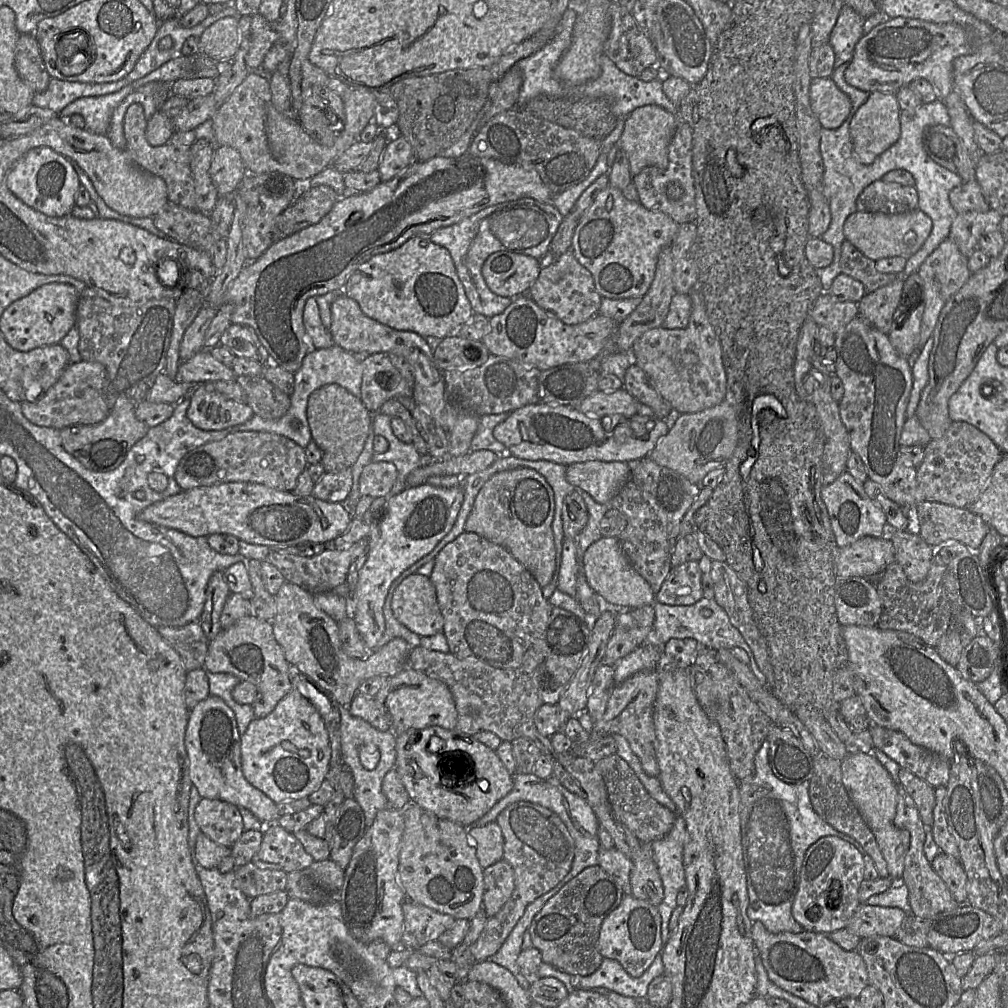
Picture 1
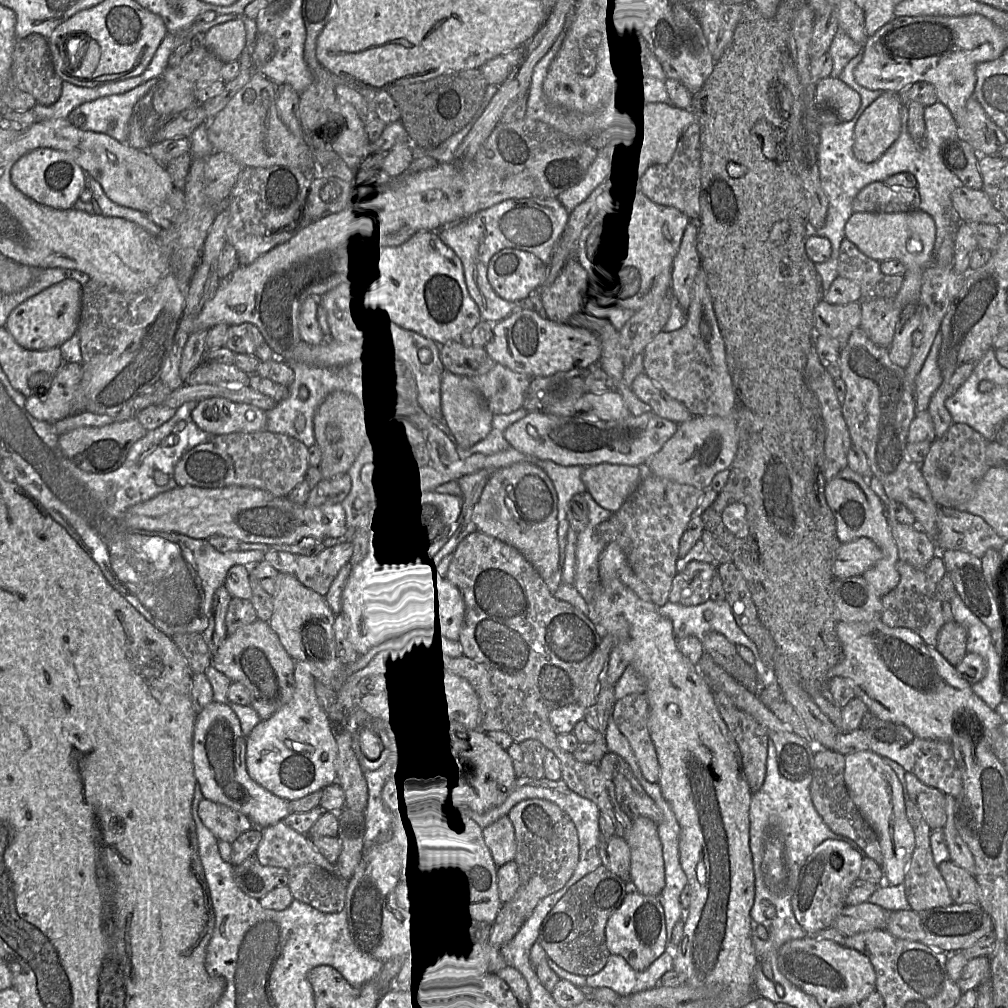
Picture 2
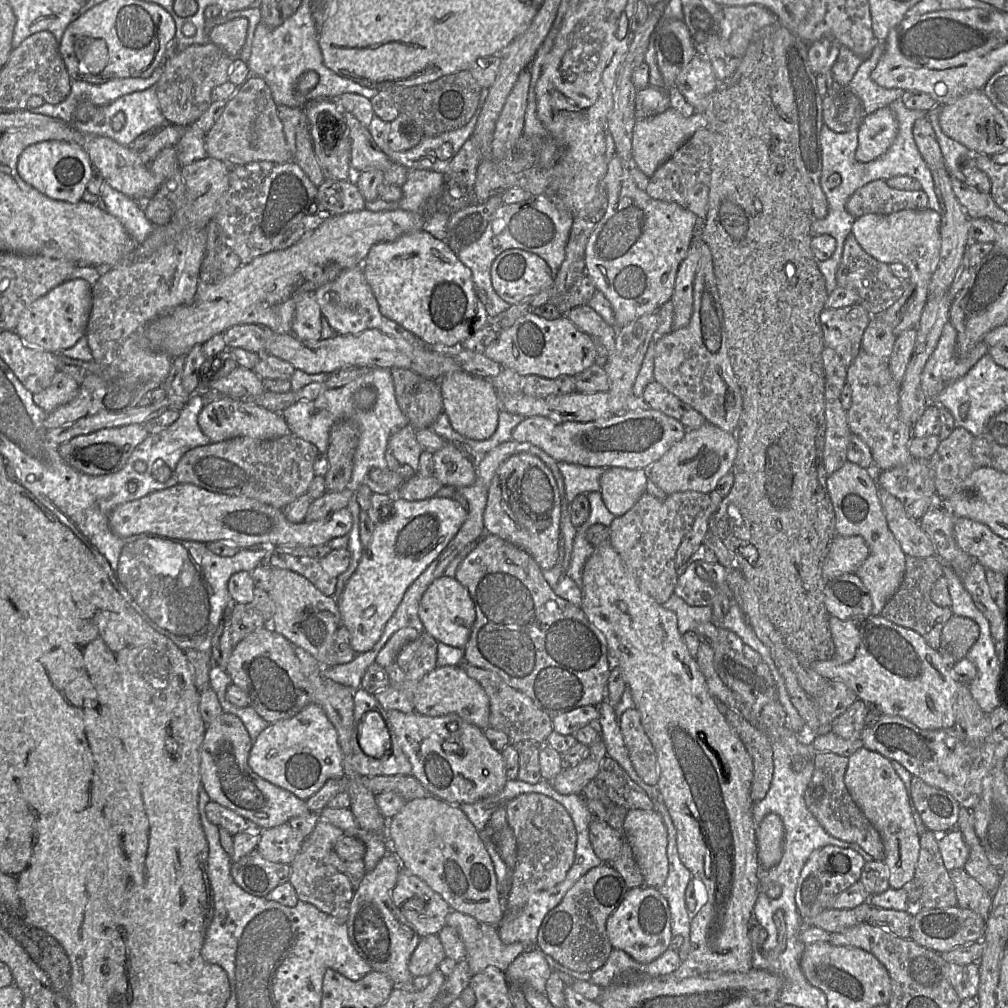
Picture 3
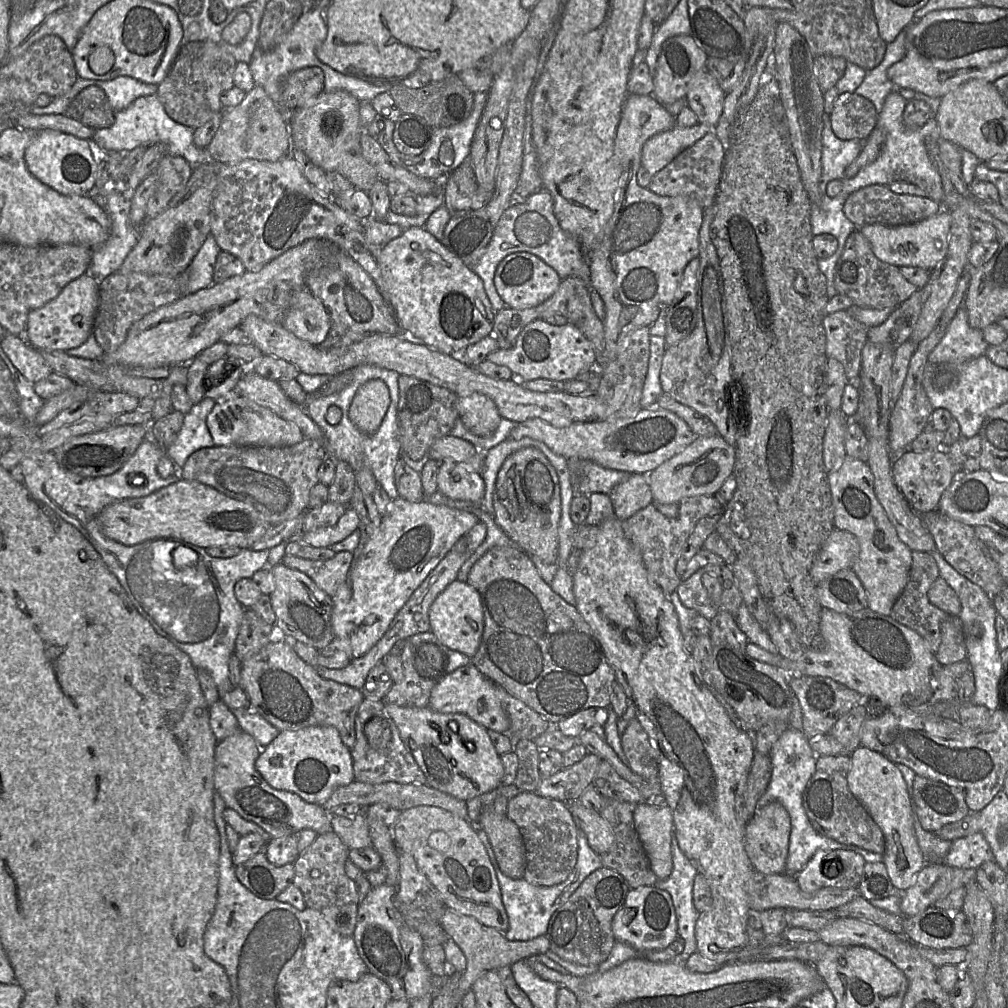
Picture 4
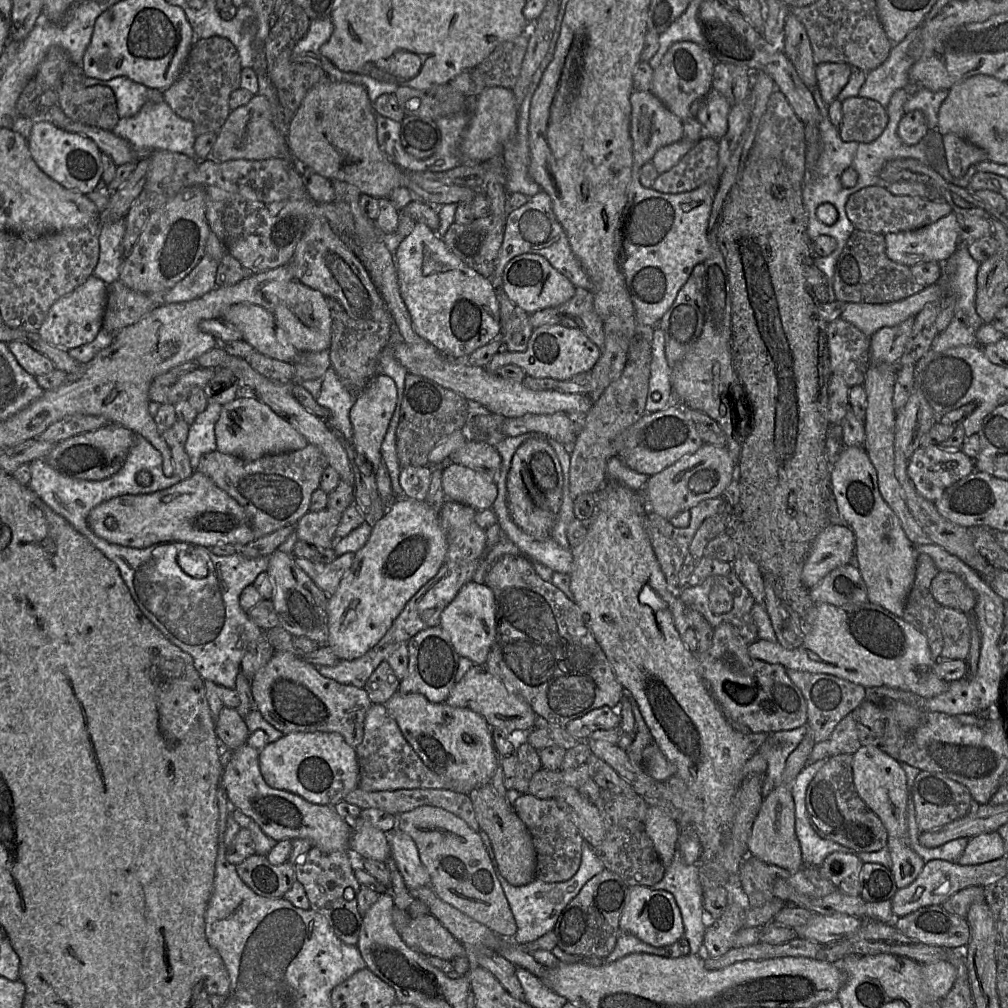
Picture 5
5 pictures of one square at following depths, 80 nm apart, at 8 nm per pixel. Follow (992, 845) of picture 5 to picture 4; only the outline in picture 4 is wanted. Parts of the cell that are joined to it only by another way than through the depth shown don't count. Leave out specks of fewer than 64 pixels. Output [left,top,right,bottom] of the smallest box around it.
[944,832,993,869]

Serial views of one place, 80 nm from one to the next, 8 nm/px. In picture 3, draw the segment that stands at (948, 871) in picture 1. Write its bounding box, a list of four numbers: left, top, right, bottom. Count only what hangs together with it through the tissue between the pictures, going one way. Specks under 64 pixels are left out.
[949,869,992,920]

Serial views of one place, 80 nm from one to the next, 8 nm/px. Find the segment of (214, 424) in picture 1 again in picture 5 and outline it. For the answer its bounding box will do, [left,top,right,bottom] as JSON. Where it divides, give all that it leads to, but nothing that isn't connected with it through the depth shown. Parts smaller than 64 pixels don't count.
[215,388,309,460]

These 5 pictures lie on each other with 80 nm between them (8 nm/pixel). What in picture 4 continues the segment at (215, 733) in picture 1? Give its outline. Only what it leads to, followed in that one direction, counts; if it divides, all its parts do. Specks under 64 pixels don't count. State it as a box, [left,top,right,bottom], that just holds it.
[214,729,332,838]

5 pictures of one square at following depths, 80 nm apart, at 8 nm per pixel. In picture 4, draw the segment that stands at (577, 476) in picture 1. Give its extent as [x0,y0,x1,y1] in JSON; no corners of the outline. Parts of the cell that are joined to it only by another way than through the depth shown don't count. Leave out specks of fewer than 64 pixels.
[609,474,653,521]

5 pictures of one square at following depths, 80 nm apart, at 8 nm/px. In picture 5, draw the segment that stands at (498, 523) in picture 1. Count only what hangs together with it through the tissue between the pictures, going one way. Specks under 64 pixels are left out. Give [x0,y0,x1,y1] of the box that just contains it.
[507,437,563,541]

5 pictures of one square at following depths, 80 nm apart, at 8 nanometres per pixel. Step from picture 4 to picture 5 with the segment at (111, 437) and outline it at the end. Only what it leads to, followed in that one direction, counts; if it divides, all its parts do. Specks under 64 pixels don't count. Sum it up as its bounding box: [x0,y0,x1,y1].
[44,424,136,481]

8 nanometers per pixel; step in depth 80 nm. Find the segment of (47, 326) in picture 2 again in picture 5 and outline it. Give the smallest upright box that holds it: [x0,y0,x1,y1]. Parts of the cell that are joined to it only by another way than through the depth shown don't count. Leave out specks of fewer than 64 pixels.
[37,276,108,351]

